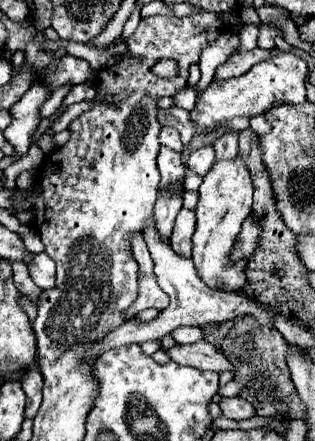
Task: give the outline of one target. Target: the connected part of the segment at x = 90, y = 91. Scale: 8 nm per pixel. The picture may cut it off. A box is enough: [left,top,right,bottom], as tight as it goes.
[62,84,96,106]

